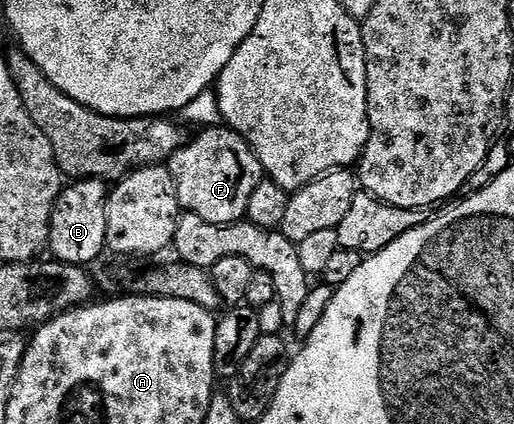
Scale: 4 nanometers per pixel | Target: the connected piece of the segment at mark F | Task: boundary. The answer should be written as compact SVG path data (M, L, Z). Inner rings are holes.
M227 125L206 127L197 135L197 139L189 138L179 147L166 164L174 177L181 208L210 225L239 223L247 216L254 189L265 178L264 166L248 142Z

